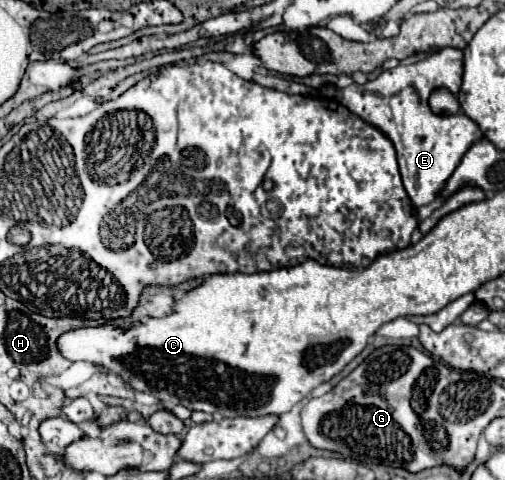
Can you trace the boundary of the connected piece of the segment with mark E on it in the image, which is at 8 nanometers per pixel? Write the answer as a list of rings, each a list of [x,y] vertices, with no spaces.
[[[447,47],[447,49],[441,49],[441,51],[433,53],[429,59],[419,61],[419,63],[397,65],[393,69],[381,71],[375,79],[367,81],[365,85],[351,83],[349,87],[343,87],[343,89],[339,89],[335,85],[323,85],[319,91],[323,95],[333,95],[335,99],[339,99],[349,111],[353,111],[355,115],[359,115],[367,123],[379,127],[393,141],[393,145],[397,149],[397,161],[399,161],[403,187],[407,191],[407,197],[411,199],[413,209],[419,211],[421,207],[435,201],[435,197],[441,193],[447,179],[451,177],[449,173],[459,165],[459,161],[467,153],[467,149],[483,137],[477,123],[471,121],[467,115],[461,115],[461,113],[459,115],[435,115],[427,105],[427,99],[429,99],[431,91],[437,89],[437,87],[447,87],[451,93],[459,93],[461,77],[463,77],[463,51]]]

